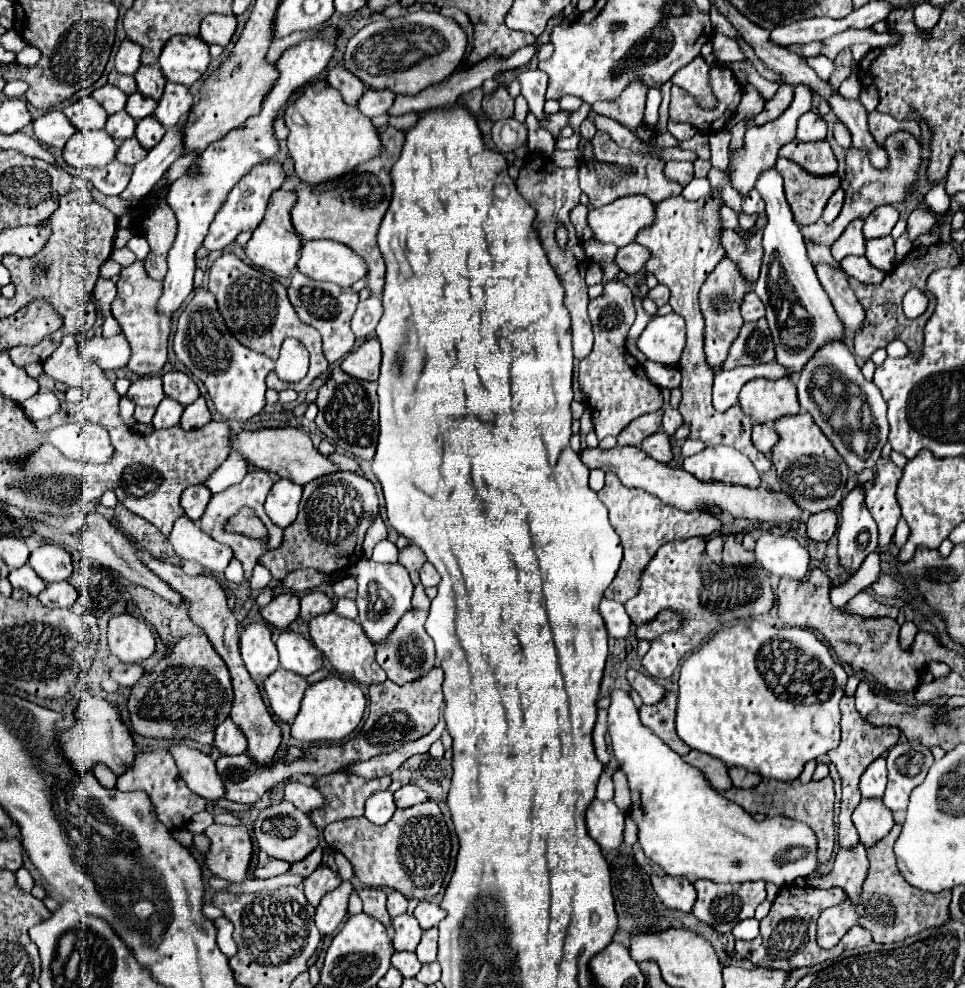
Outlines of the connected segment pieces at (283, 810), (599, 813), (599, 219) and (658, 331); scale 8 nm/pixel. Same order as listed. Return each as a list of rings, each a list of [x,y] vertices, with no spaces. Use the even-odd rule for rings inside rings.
[[[285,799],[281,803],[265,807],[257,815],[257,821],[253,823],[253,833],[255,833],[257,845],[261,851],[265,851],[269,857],[283,859],[289,863],[301,861],[305,855],[309,855],[319,845],[319,831],[313,825],[313,821],[309,819],[309,815],[299,811],[297,807],[293,807],[293,803],[289,803]]]
[[[593,799],[585,811],[587,831],[603,851],[611,851],[621,845],[623,821],[625,821],[625,815],[621,815],[621,811],[613,801],[603,803],[599,799]]]
[[[645,195],[621,197],[605,207],[589,211],[589,225],[597,241],[625,247],[637,237],[637,231],[651,227],[655,203]]]
[[[677,313],[655,317],[637,337],[637,349],[649,361],[665,367],[677,367],[685,347],[685,321]]]

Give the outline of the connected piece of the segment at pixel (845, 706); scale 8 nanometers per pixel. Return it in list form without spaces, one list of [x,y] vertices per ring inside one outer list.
[[[843,697],[841,699],[841,743],[829,751],[829,761],[837,767],[839,771],[839,777],[841,777],[841,787],[843,787],[843,797],[841,797],[841,813],[839,813],[839,831],[837,831],[837,837],[839,837],[839,845],[845,847],[845,849],[851,849],[857,845],[859,841],[859,835],[857,835],[857,829],[851,821],[851,813],[855,811],[855,807],[859,805],[861,801],[861,791],[859,791],[859,775],[877,759],[881,757],[887,749],[891,749],[897,739],[899,739],[899,729],[897,727],[873,727],[869,725],[855,709],[855,697]]]

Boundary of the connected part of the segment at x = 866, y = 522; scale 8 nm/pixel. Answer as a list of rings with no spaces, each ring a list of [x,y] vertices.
[[[853,489],[841,503],[843,521],[837,529],[837,557],[841,567],[855,575],[865,557],[877,549],[877,523],[865,507],[863,489]]]

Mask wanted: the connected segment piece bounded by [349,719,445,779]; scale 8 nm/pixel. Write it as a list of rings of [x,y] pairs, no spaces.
[[[443,719],[435,725],[435,729],[417,739],[417,741],[411,741],[411,743],[405,743],[399,751],[393,751],[393,753],[387,753],[387,755],[377,755],[369,761],[359,761],[355,763],[353,767],[349,767],[349,771],[365,777],[365,779],[375,779],[375,777],[383,777],[383,775],[391,775],[393,771],[397,771],[411,755],[417,755],[417,753],[427,753],[429,747],[441,737],[441,731],[445,729],[445,723]]]

